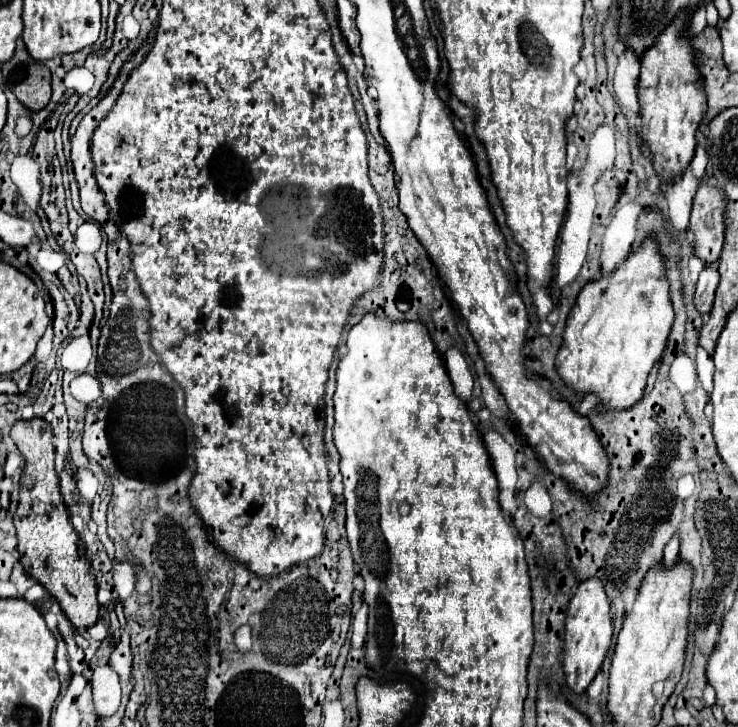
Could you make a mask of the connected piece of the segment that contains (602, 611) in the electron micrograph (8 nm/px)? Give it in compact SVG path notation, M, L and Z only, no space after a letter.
M587 579L579 583L573 599L567 607L565 631L563 631L563 673L567 687L573 693L585 693L595 675L601 671L603 659L611 647L613 621L609 617L609 599L599 579Z

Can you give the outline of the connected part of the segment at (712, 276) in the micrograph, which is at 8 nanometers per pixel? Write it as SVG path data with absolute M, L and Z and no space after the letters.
M713 263L711 267L705 267L701 271L699 283L697 283L697 289L693 295L693 303L703 317L707 317L713 307L713 297L715 297L717 285L719 285L719 271L717 271L717 263Z

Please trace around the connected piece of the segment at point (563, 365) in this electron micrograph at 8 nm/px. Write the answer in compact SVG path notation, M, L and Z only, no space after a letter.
M655 239L643 241L637 251L627 255L627 259L615 273L611 273L609 277L601 277L599 281L587 283L567 317L563 343L555 359L557 373L567 387L577 391L577 395L593 393L607 411L629 409L643 397L647 377L665 351L667 335L673 323L673 307L663 265L665 259L659 255Z

